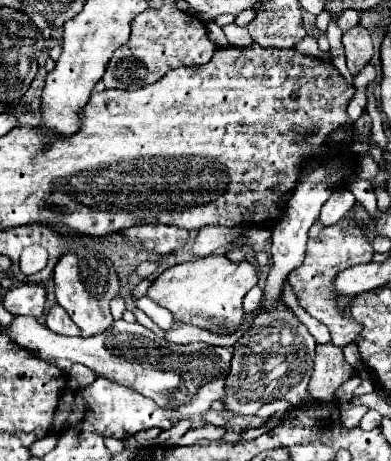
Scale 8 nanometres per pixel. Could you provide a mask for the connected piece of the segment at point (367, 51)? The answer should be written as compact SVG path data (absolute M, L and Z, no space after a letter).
M359 24L349 28L343 34L343 46L347 54L347 66L351 74L359 74L359 70L371 60L373 56L373 42L369 32Z

